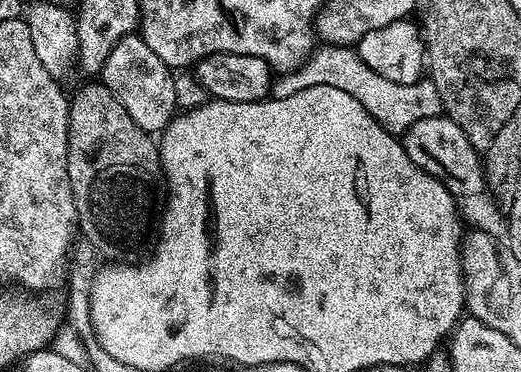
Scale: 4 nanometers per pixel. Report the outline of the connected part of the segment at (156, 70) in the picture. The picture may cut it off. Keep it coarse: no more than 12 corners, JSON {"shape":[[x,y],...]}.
{"shape":[[139,33],[106,56],[102,83],[138,128],[178,113],[174,74]]}

